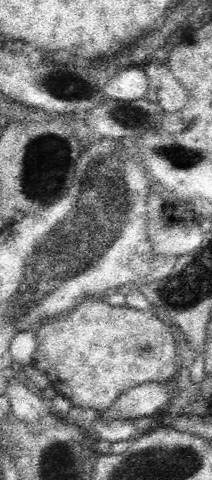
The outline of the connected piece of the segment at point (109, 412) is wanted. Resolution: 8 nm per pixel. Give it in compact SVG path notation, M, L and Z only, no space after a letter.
M144 382L118 396L106 410L98 410L95 421L150 417L156 411L163 410L170 400L168 383Z

